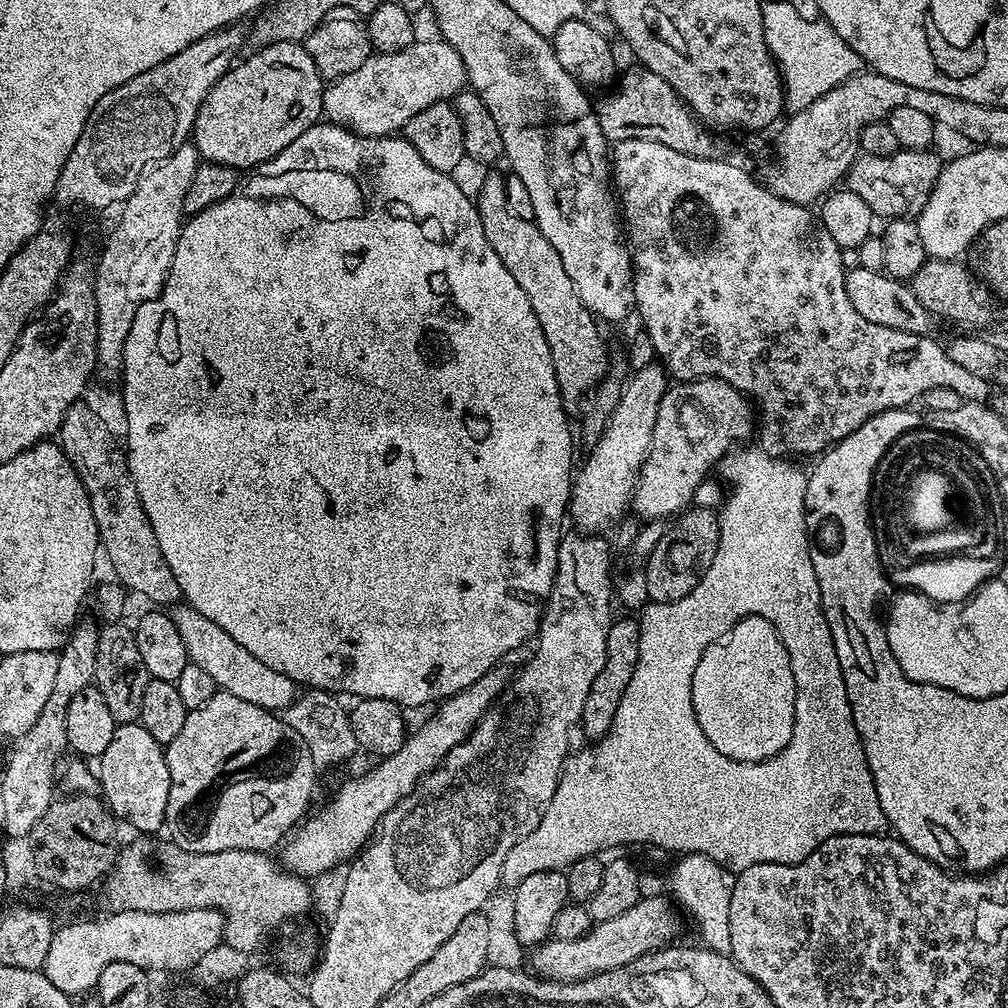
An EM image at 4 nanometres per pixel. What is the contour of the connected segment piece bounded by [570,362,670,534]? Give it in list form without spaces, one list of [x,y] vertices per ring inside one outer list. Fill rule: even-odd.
[[[653,362],[642,370],[632,372],[621,387],[618,406],[610,414],[608,424],[599,442],[591,445],[588,461],[579,465],[572,481],[570,520],[577,529],[588,534],[600,534],[620,515],[629,511],[640,467],[648,456],[654,434],[654,422],[658,422],[658,410],[662,398],[669,395],[670,377],[663,364]]]

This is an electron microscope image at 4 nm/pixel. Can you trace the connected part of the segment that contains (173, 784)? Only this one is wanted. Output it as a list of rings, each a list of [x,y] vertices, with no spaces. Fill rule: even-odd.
[[[218,690],[214,694],[214,698],[210,698],[210,702],[206,702],[206,706],[191,709],[186,722],[182,725],[181,732],[175,736],[174,742],[170,742],[164,748],[164,757],[166,766],[170,770],[170,798],[166,798],[166,818],[164,819],[166,832],[172,835],[169,836],[171,843],[187,852],[214,854],[218,850],[254,850],[255,852],[271,853],[272,847],[276,843],[279,845],[301,823],[309,811],[308,802],[312,798],[312,791],[316,788],[318,769],[311,757],[310,746],[306,744],[302,736],[292,730],[277,713],[267,712],[262,706],[254,706],[254,702],[245,702],[242,698],[234,698],[234,694],[229,692]]]

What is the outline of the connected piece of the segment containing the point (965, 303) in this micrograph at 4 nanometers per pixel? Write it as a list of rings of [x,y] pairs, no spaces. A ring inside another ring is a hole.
[[[927,259],[924,261],[922,270],[912,276],[909,281],[909,288],[918,298],[918,302],[926,308],[933,317],[941,316],[944,320],[953,320],[956,324],[969,324],[969,329],[980,330],[985,326],[991,325],[994,320],[992,316],[992,304],[994,297],[988,291],[986,285],[981,284],[976,279],[971,268],[967,263],[955,260],[934,260]],[[984,324],[984,325],[983,325]]]

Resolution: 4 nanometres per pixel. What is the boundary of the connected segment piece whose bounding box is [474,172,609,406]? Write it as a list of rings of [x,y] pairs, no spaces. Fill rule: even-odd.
[[[492,172],[481,182],[480,193],[474,196],[476,209],[482,218],[482,230],[486,230],[486,242],[494,246],[494,254],[502,258],[502,266],[510,270],[514,282],[518,282],[526,298],[530,298],[538,326],[542,326],[542,334],[546,334],[546,346],[550,346],[560,397],[565,405],[579,405],[609,375],[608,348],[600,337],[601,325],[578,298],[578,290],[574,290],[574,282],[570,282],[570,276],[566,274],[554,246],[546,242],[533,221],[518,218],[508,208],[504,181],[503,175]]]

